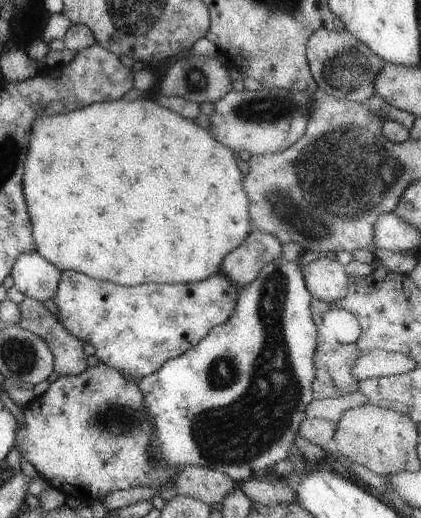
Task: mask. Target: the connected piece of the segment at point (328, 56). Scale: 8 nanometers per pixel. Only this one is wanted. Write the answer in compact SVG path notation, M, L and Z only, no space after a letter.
M322 27L316 29L306 41L305 56L309 70L316 81L317 92L336 100L345 100L358 104L374 95L374 81L383 69L385 62L377 57L365 43L344 31Z

